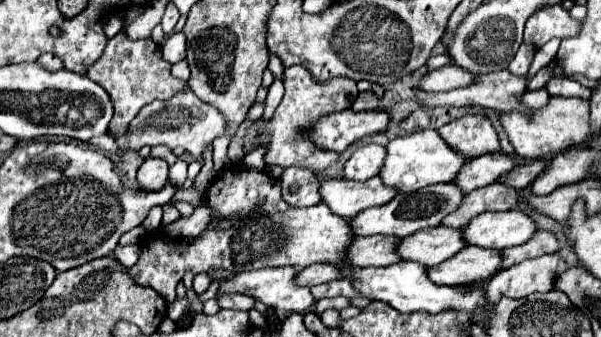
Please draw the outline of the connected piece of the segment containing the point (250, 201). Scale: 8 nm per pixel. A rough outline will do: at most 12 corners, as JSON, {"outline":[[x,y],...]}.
{"outline":[[227,167],[197,239],[147,235],[129,269],[167,303],[189,269],[351,269],[355,233],[279,179]]}

